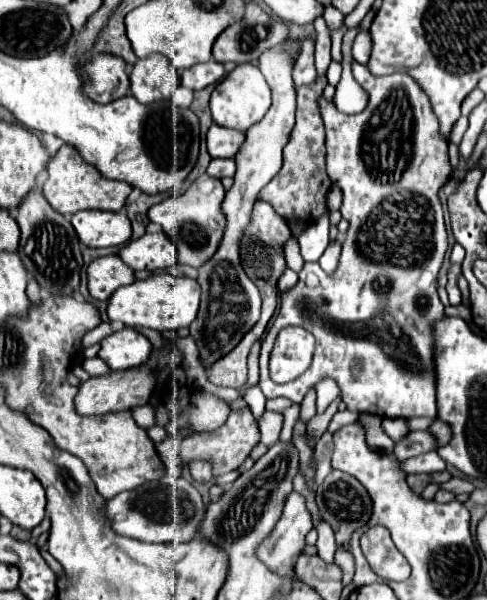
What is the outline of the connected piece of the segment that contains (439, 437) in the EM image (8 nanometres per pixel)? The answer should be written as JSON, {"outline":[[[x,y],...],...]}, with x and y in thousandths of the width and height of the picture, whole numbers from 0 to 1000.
{"outline":[[[901,698],[889,702],[889,708],[881,712],[881,722],[893,728],[897,745],[910,745],[910,742],[922,738],[922,732],[926,732],[926,718],[922,718],[922,712],[914,712],[914,705],[906,705]]]}

